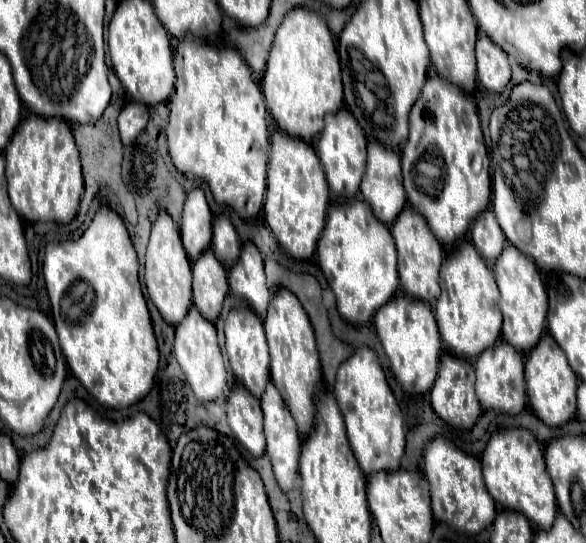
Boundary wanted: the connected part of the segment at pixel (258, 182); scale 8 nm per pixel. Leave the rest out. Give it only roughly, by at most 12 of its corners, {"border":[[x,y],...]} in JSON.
{"border":[[178,44],[174,168],[260,214],[272,128],[238,50]]}

